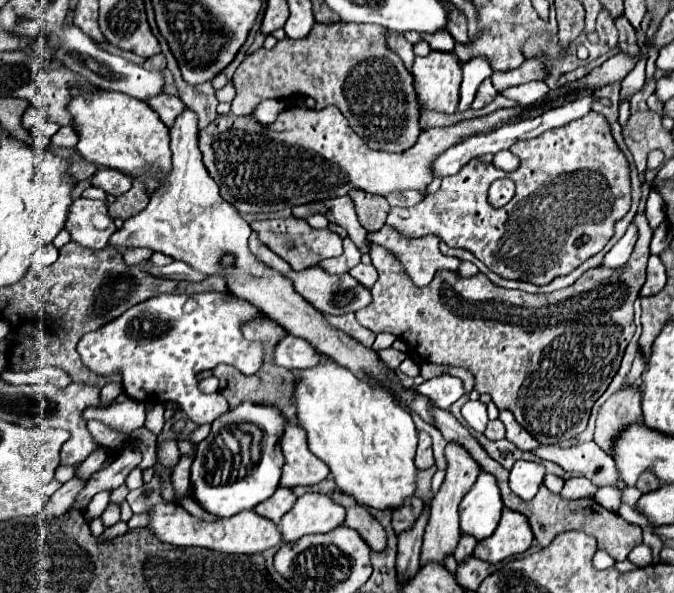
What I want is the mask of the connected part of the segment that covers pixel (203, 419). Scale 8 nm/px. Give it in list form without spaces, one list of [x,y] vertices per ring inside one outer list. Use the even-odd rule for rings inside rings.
[[[161,294],[129,308],[99,330],[83,334],[77,352],[83,364],[97,374],[121,372],[123,390],[129,398],[159,404],[173,400],[195,424],[211,424],[229,410],[229,404],[220,392],[203,394],[197,374],[219,364],[231,364],[243,374],[257,374],[265,352],[259,342],[247,342],[241,328],[259,316],[261,312],[255,306],[231,294]],[[167,342],[177,352],[167,352]]]

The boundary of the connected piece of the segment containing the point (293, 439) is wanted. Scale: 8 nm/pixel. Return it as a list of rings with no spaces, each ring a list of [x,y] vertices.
[[[289,426],[281,438],[281,448],[285,456],[281,486],[313,486],[327,478],[329,468],[323,460],[307,448],[307,432],[301,426]]]

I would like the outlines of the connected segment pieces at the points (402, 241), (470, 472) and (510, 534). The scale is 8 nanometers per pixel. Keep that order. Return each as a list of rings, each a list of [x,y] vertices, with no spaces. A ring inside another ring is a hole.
[[[385,224],[379,232],[369,234],[369,240],[391,250],[401,260],[415,286],[427,286],[437,270],[457,270],[461,264],[457,258],[439,252],[435,236],[407,238]]]
[[[447,444],[445,456],[447,456],[447,476],[439,492],[435,494],[433,502],[429,504],[429,522],[427,522],[427,530],[425,530],[423,546],[421,546],[421,566],[425,566],[427,562],[445,564],[445,558],[455,552],[455,546],[461,538],[457,510],[459,510],[463,496],[471,490],[471,484],[475,484],[475,478],[481,474],[479,464],[475,464],[475,460],[459,444]]]
[[[503,508],[503,516],[497,530],[493,532],[493,536],[477,544],[473,556],[489,564],[497,564],[511,556],[523,554],[525,550],[529,550],[531,542],[533,542],[533,534],[527,518],[519,512]]]

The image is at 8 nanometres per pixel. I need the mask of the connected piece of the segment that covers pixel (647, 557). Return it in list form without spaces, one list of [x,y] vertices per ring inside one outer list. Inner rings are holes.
[[[639,544],[631,554],[629,554],[629,560],[635,564],[635,566],[647,566],[653,562],[653,552],[651,548],[647,548],[645,544]]]

